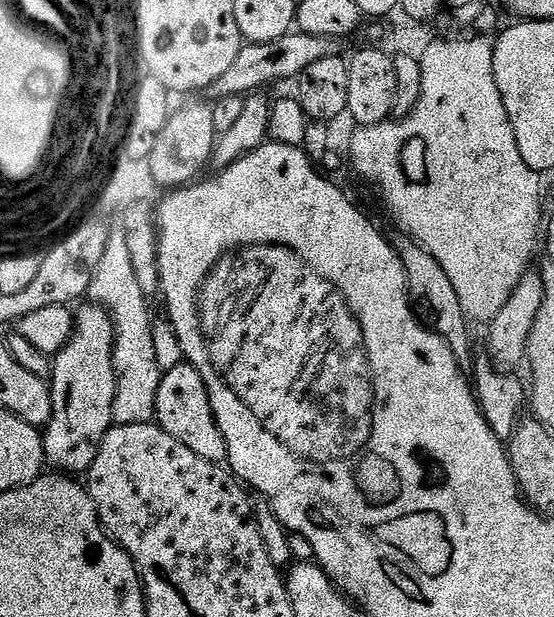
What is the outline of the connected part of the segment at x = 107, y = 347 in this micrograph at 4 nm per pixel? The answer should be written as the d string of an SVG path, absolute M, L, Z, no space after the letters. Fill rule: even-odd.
M89 302L86 305L86 308L76 309L71 338L51 360L53 418L43 429L43 439L46 465L57 474L88 473L99 454L103 438L115 424L114 325L109 313L100 304Z

